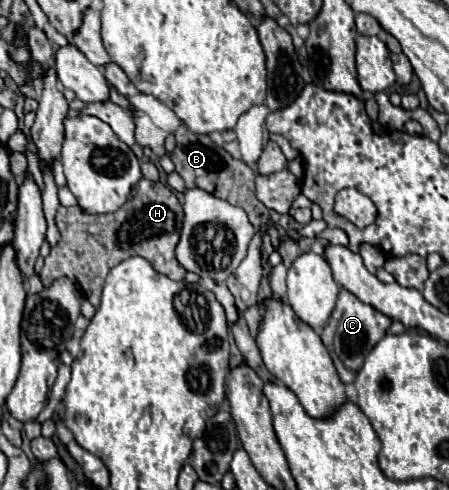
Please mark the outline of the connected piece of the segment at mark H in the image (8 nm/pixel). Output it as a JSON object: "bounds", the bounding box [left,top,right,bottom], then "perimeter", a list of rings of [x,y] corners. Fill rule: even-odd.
{"bounds":[40,178,186,308],"perimeter":[[[142,178],[136,198],[132,202],[126,202],[112,214],[92,216],[74,206],[60,206],[56,214],[56,226],[60,230],[60,242],[44,258],[40,280],[44,288],[48,288],[48,284],[62,276],[76,278],[76,282],[84,290],[84,296],[94,308],[100,306],[100,292],[106,274],[126,258],[142,256],[156,268],[156,272],[168,276],[170,280],[182,280],[186,274],[174,256],[182,228],[182,204],[162,182]]]}

